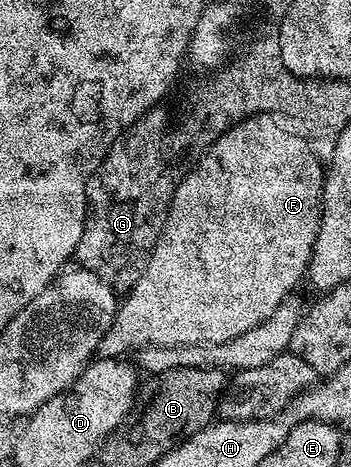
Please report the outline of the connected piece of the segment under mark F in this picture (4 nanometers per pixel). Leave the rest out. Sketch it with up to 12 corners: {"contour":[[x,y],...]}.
{"contour":[[260,113],[176,187],[97,356],[219,345],[303,284],[324,165]]}

